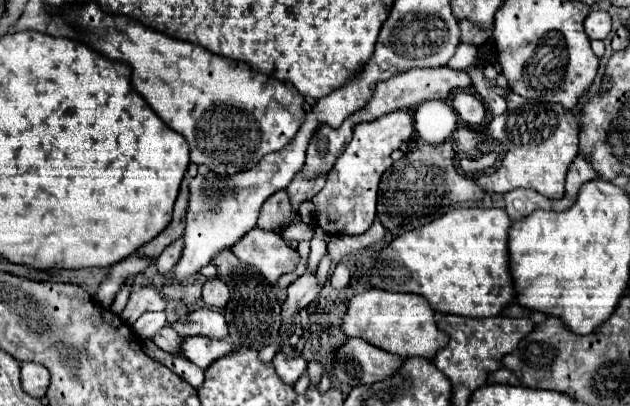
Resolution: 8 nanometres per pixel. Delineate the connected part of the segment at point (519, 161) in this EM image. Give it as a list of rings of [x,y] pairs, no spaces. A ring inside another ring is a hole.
[[[511,92],[505,114],[491,120],[487,134],[499,138],[505,156],[495,172],[477,176],[483,190],[505,194],[515,188],[531,188],[547,198],[563,198],[565,174],[577,156],[579,120],[573,112],[563,110],[559,104],[539,104]]]

